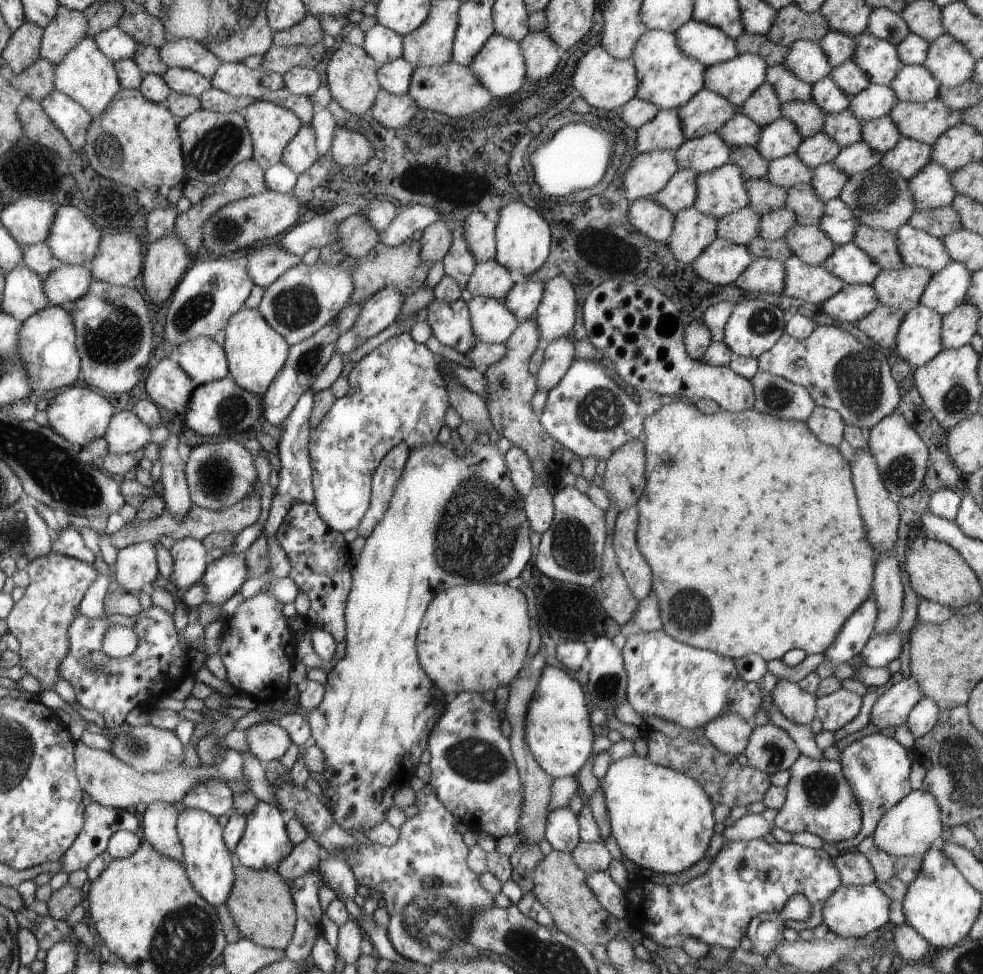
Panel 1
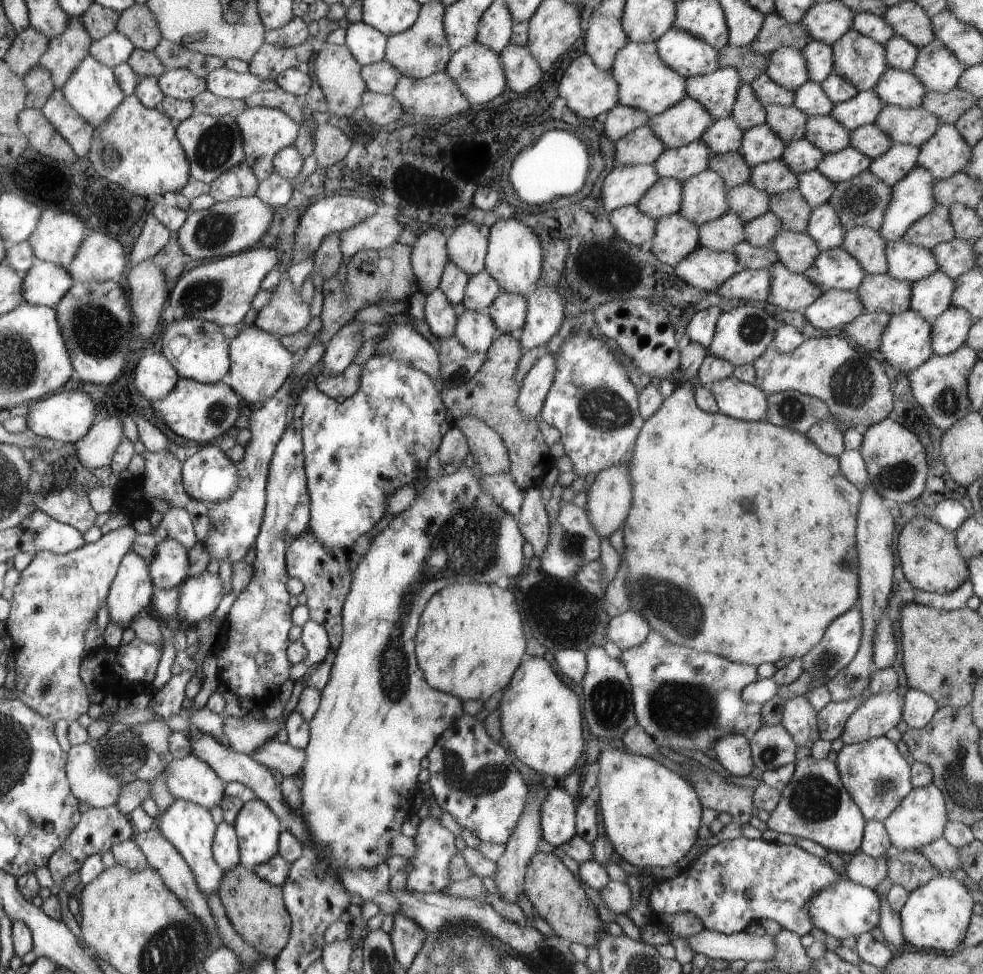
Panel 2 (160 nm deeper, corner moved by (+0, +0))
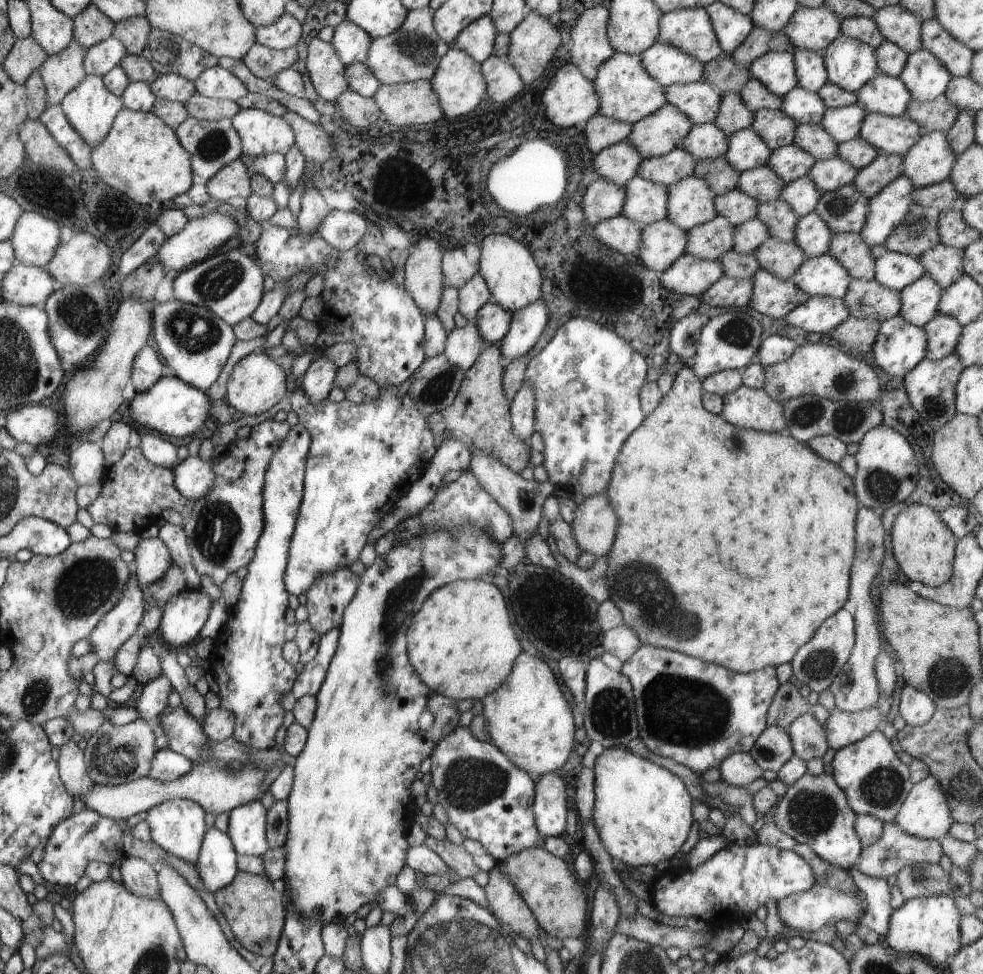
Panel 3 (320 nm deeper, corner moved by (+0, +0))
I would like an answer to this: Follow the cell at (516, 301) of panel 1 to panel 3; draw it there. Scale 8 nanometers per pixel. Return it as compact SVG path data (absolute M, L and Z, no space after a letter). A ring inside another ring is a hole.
M489 300L482 305L480 312L476 314L474 324L483 340L488 340L492 345L502 342L506 336L512 320L512 313L504 310L498 303Z

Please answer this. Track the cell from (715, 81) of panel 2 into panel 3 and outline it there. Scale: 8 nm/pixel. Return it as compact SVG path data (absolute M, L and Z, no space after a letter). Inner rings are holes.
M703 80L685 85L670 85L665 99L687 115L695 125L713 123L717 118L722 94Z

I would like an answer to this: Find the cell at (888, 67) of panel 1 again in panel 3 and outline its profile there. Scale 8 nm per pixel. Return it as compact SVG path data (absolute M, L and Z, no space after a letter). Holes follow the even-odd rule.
M838 35L822 52L827 82L857 93L879 68L875 49L846 35Z

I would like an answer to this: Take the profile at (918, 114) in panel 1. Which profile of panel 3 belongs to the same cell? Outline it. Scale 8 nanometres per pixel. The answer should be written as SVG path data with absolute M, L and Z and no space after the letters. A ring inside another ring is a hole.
M866 113L859 137L880 153L903 156L924 133L923 128L907 116L887 117Z

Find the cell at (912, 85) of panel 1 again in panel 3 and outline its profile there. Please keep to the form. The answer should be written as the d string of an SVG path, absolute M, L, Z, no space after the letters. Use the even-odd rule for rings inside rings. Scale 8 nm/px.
M880 73L874 75L858 92L857 103L867 112L897 117L907 112L911 96L898 78Z

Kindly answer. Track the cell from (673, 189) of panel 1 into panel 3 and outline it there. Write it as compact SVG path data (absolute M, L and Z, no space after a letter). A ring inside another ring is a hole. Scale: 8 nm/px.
M636 175L625 184L626 198L621 215L642 226L668 217L668 187L647 181Z

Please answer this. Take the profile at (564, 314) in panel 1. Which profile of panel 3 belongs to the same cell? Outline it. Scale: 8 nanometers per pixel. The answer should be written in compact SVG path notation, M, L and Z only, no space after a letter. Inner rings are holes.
M538 299L512 315L510 328L502 340L501 355L505 362L524 357L536 344L548 322L546 304Z

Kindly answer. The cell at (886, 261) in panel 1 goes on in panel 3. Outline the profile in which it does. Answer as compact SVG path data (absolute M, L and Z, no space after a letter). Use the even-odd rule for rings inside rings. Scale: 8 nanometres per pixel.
M836 233L830 241L827 253L850 273L853 279L872 281L874 261L863 238L856 233Z

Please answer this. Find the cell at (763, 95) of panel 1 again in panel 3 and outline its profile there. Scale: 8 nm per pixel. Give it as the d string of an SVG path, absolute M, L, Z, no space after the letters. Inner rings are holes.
M724 93L714 124L729 137L734 132L747 129L753 121L753 112L744 104L739 93Z

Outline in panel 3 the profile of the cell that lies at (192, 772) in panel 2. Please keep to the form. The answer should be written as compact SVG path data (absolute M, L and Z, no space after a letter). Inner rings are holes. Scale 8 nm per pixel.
M168 748L157 750L154 756L147 776L160 782L176 780L194 766L189 758Z

